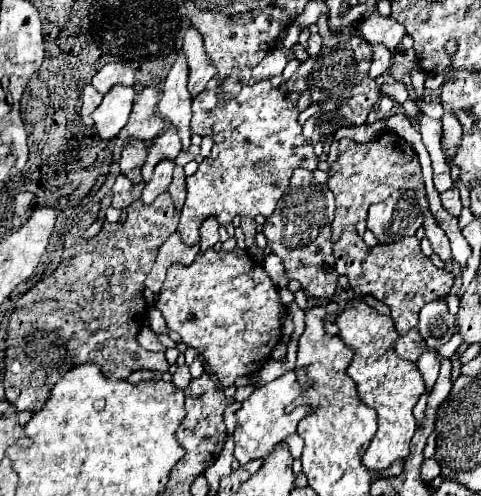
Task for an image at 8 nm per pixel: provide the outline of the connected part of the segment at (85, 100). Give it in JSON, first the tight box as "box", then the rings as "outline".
{"box":[82,85,102,119],"outline":[[[86,85],[84,87],[84,93],[82,93],[82,117],[88,117],[90,119],[90,113],[102,103],[102,95],[92,87],[92,85]]]}

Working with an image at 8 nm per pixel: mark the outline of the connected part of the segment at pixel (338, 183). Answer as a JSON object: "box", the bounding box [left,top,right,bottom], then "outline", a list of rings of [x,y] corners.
{"box":[328,139,452,263],"outline":[[[398,139],[396,145],[400,149],[380,149],[378,141],[368,141],[366,145],[362,145],[364,149],[360,149],[360,143],[347,142],[340,147],[338,143],[338,159],[336,163],[332,163],[330,167],[330,179],[328,179],[328,187],[336,197],[336,217],[332,221],[332,241],[340,239],[342,231],[350,225],[358,225],[358,221],[366,219],[366,211],[372,203],[384,201],[390,197],[390,193],[398,191],[398,189],[412,189],[420,201],[420,209],[424,213],[424,229],[426,229],[426,237],[434,249],[434,253],[444,261],[444,263],[452,263],[452,255],[450,255],[450,243],[446,233],[438,227],[438,223],[432,219],[430,209],[426,209],[426,191],[424,191],[424,181],[422,181],[422,173],[420,173],[420,163],[418,157],[412,149],[412,145],[408,145],[406,141]]]}

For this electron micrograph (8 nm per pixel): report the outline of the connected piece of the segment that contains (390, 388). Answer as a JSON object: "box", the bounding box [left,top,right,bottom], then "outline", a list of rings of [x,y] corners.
{"box":[336,301,426,471],"outline":[[[350,301],[346,309],[336,317],[338,337],[354,351],[354,359],[350,361],[346,373],[354,379],[358,397],[364,405],[376,409],[378,413],[378,431],[366,449],[362,463],[380,471],[390,467],[398,459],[406,459],[410,455],[410,439],[416,429],[416,419],[412,409],[418,397],[426,391],[424,379],[416,363],[410,363],[396,355],[392,343],[398,339],[392,317],[380,315],[364,301]]]}

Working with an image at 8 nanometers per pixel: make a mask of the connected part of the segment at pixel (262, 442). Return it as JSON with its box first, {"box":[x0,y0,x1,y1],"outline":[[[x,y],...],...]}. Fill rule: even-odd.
{"box":[234,371,308,465],"outline":[[[288,371],[280,379],[260,385],[252,391],[252,395],[236,411],[238,425],[234,429],[234,443],[236,443],[234,457],[240,461],[240,465],[244,465],[252,459],[258,459],[258,457],[266,457],[276,443],[280,443],[284,437],[296,433],[296,425],[308,413],[308,407],[298,406],[292,413],[286,413],[284,407],[288,403],[292,403],[302,391],[304,389],[302,389],[302,385],[298,385],[294,371]]]}

